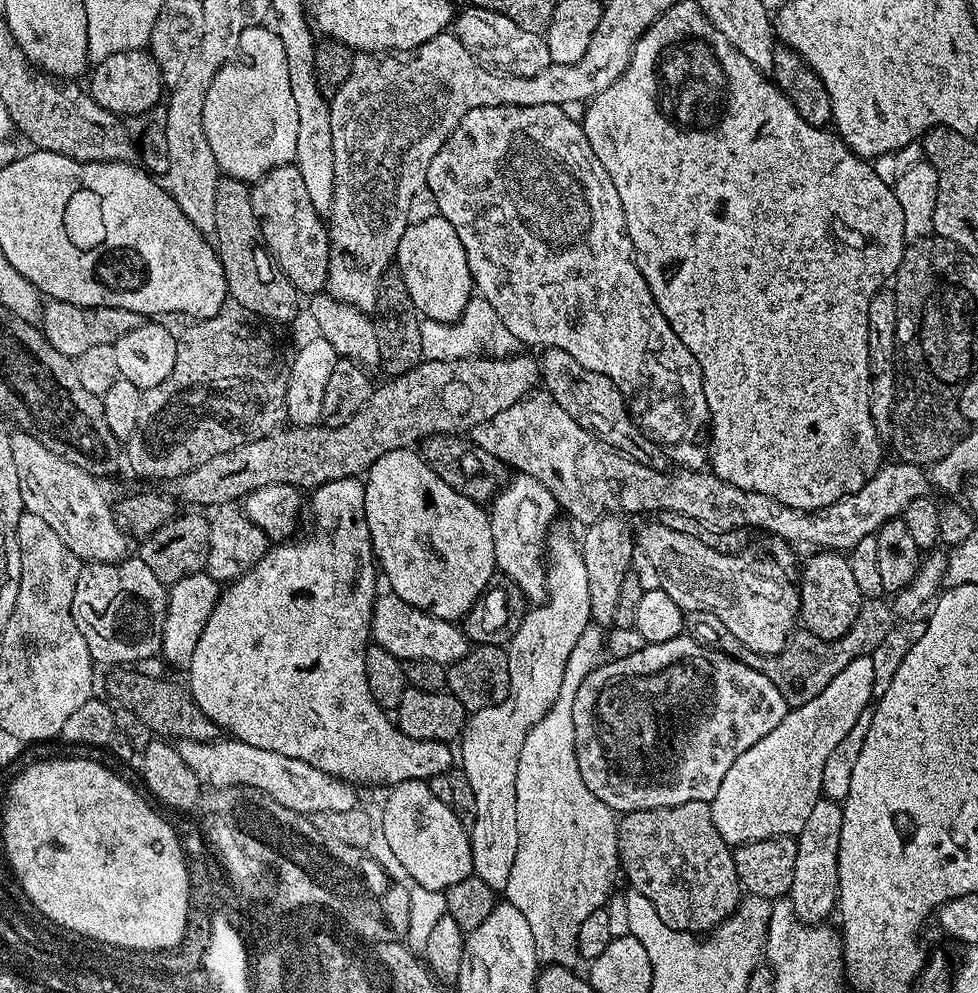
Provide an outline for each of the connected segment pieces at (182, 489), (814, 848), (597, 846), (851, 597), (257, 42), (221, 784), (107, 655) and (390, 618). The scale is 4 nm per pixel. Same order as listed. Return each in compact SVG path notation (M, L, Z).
M535 355L506 356L474 356L470 360L421 360L414 370L403 372L383 381L385 384L373 387L372 396L350 422L337 428L313 426L298 428L281 427L278 432L271 432L266 438L258 438L254 442L246 442L234 450L226 450L226 454L218 454L218 458L210 458L210 462L202 462L194 470L182 474L174 481L174 496L181 505L199 506L211 509L217 504L230 504L243 501L254 490L262 490L262 486L289 484L301 490L315 490L342 478L360 478L367 473L369 466L378 462L382 454L390 454L390 450L412 448L430 436L459 436L471 433L474 426L494 418L494 414L502 414L502 410L510 410L514 402L537 391L540 379L540 361Z
M821 798L810 810L810 818L806 818L806 826L802 826L799 836L795 837L798 846L798 859L794 865L794 882L790 886L787 899L792 901L794 914L804 924L823 924L828 915L836 912L838 898L838 838L842 836L843 807L837 801Z
M593 622L586 626L586 630L582 630L582 634L578 638L578 646L574 646L574 650L570 654L568 659L568 665L566 666L566 674L562 678L562 690L558 694L558 698L554 702L554 706L549 712L543 716L540 721L533 726L530 730L530 734L526 734L526 742L522 742L522 758L518 762L518 774L516 775L516 805L518 806L518 855L514 857L514 866L510 869L510 878L506 882L506 886L502 889L503 895L505 896L507 903L518 906L518 910L522 910L522 914L526 914L526 922L530 922L530 932L534 934L534 946L536 947L536 954L540 957L541 961L545 965L551 966L553 964L561 964L563 968L572 968L577 961L580 960L580 952L576 948L576 943L578 942L578 929L581 928L582 922L586 922L586 918L590 914L594 914L594 910L605 907L610 896L613 895L614 889L612 889L612 883L616 880L616 872L618 876L618 869L620 868L620 858L616 855L616 830L618 827L618 816L617 813L613 812L611 808L606 806L606 802L602 802L597 798L595 794L590 790L590 786L586 786L586 782L582 782L582 770L578 770L578 758L576 757L576 739L574 738L574 698L578 694L578 686L582 686L582 682L587 678L587 676L593 672L595 668L599 668L601 664L605 663L606 655L604 656L604 644L600 639L604 636L605 629L601 625Z
M816 550L808 560L803 561L798 575L800 593L799 623L803 631L820 639L840 639L858 619L858 610L865 602L854 582L853 571L847 555L836 550Z
M268 26L247 28L240 36L238 60L239 62L222 65L218 74L214 74L214 82L210 82L210 90L206 90L206 106L202 106L202 126L206 130L206 142L210 142L210 150L214 152L221 173L233 180L255 182L263 180L266 174L270 174L270 170L295 161L298 146L298 110L294 106L294 94L290 94L290 70L286 70L286 50L282 50L282 38L278 38L276 31Z
M217 738L207 744L199 744L197 740L181 740L178 747L182 762L186 762L190 770L194 770L201 785L208 787L209 784L212 790L232 787L257 788L279 805L305 814L326 810L350 810L358 804L357 789L348 781L326 774L310 766L310 762L286 758L286 754L274 754L274 750L258 750L258 746L250 746L235 738Z
M125 558L116 564L85 563L78 574L78 586L74 586L72 613L93 661L97 665L136 666L140 659L160 656L168 593L139 558Z
M391 594L377 595L376 602L372 606L371 639L402 662L425 660L445 666L458 662L458 658L465 656L470 647L470 641L459 623L434 618L428 612L418 610L402 602L402 598Z

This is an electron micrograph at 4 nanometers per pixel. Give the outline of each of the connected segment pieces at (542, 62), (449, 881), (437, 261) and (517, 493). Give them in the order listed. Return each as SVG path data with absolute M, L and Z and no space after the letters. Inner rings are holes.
M465 8L461 16L459 13L455 17L454 35L479 64L510 76L533 76L552 63L547 39L541 33L522 30L518 22L510 22L506 14L498 14L494 10Z
M407 780L389 792L392 793L378 822L386 834L386 846L402 862L402 870L406 870L413 885L440 894L454 886L454 882L473 875L470 832L463 828L452 807L446 806L442 798L434 798L434 790L430 790L428 783Z
M438 215L417 225L409 224L402 234L402 242L398 242L394 264L423 319L453 324L474 299L470 262L462 238L458 238L458 230L454 230L444 216Z
M523 474L513 475L490 501L496 567L519 586L525 601L536 606L546 599L546 541L556 512L554 494L538 478Z

